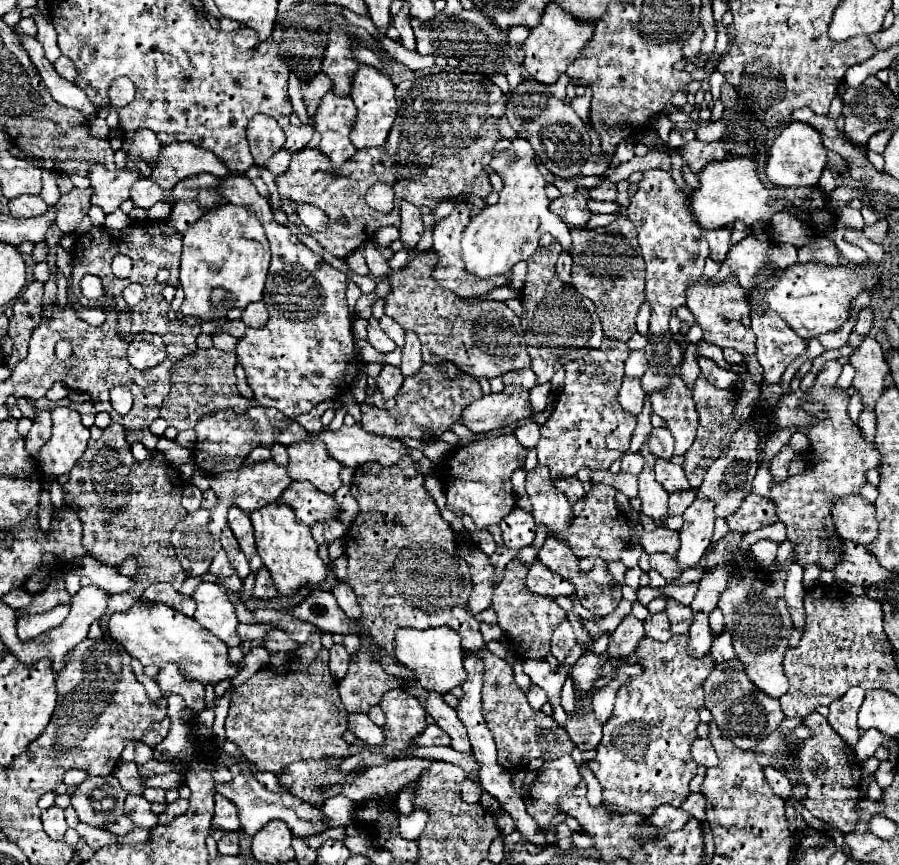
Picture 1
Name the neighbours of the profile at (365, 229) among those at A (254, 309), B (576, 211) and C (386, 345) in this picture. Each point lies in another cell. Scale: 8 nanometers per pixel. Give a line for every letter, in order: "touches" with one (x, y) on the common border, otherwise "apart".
A: apart
B: apart
C: apart

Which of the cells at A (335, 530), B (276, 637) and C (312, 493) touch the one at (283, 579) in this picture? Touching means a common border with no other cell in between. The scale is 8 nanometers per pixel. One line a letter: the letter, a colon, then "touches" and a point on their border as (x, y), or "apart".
A: touches (312, 536)
B: apart
C: touches (294, 513)

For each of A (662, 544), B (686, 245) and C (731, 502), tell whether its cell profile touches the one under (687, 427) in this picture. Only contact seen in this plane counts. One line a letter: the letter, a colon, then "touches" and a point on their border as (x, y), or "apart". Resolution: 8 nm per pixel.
A: apart
B: touches (667, 384)
C: apart

